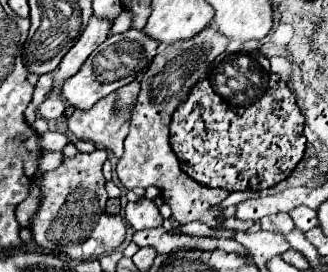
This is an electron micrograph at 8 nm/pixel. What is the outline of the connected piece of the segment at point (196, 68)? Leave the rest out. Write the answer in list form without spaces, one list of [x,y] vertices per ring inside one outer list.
[[[206,26],[206,30],[202,30],[202,34],[196,34],[194,38],[162,44],[158,48],[154,62],[150,62],[148,70],[142,76],[142,82],[140,82],[142,90],[132,110],[134,114],[132,114],[130,134],[124,140],[124,156],[116,164],[116,174],[128,190],[136,186],[160,188],[160,196],[172,208],[172,218],[180,224],[200,220],[210,228],[214,228],[222,222],[220,212],[208,212],[208,210],[212,204],[222,202],[228,196],[228,192],[204,188],[202,184],[198,184],[196,180],[192,180],[188,174],[180,170],[178,158],[170,148],[168,126],[170,126],[172,112],[188,98],[192,86],[196,86],[196,82],[208,76],[212,62],[222,52],[226,52],[226,46],[228,46],[228,38],[218,34],[212,26]]]

